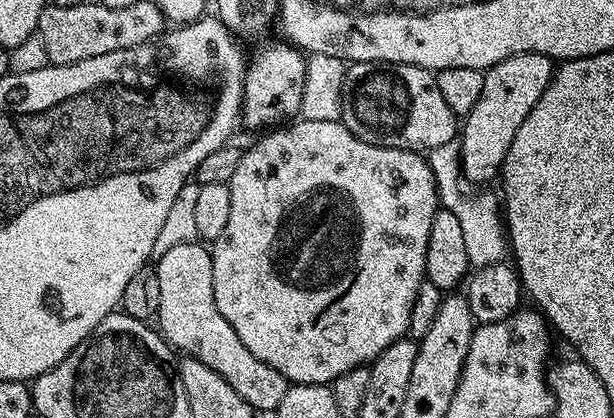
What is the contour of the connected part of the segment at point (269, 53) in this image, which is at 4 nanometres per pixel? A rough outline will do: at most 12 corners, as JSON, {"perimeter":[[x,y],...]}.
{"perimeter":[[263,44],[248,60],[244,126],[273,129],[300,112],[306,56]]}

